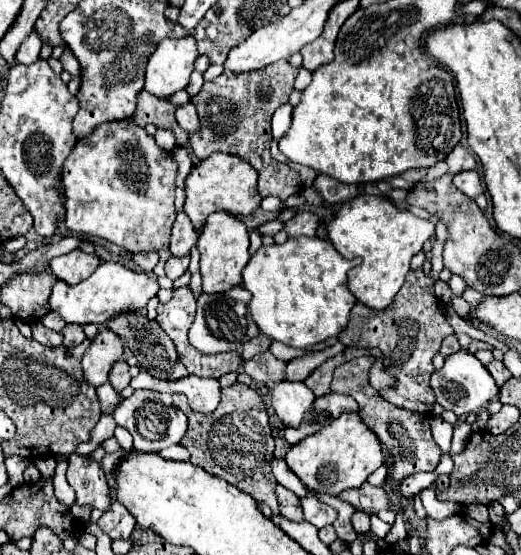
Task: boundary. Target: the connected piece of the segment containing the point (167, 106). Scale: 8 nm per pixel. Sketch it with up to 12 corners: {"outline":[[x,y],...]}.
{"outline":[[147,91],[137,97],[131,121],[175,133],[177,145],[189,145],[189,135],[177,127],[175,109],[167,99]]}

